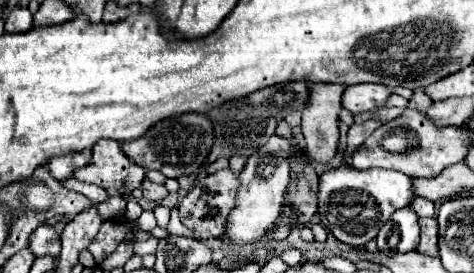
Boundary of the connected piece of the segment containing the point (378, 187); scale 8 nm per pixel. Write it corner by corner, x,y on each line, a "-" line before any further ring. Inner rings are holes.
346,165
326,169
320,175
318,185
318,213
322,225
334,233
334,237
352,247
364,247
378,235
378,229
390,219
394,209
408,207
414,199
412,179
400,171
388,169
366,169
358,171

